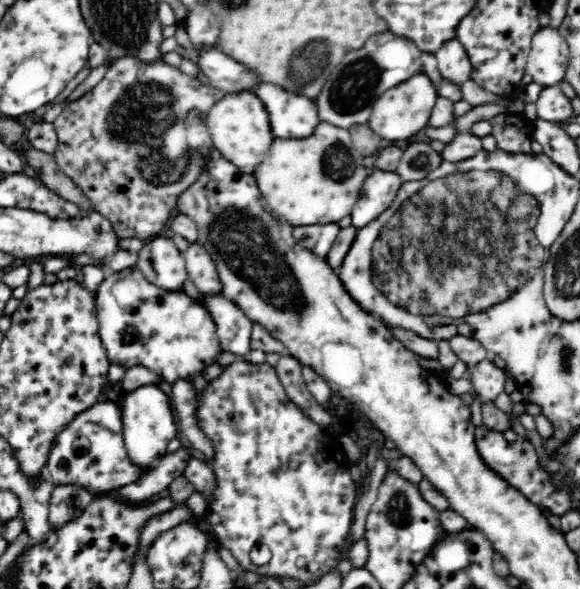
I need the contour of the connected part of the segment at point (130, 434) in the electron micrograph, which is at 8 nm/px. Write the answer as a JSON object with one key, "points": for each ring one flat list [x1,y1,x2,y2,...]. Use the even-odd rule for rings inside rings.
{"points":[[142,385,127,393,123,403,119,405,122,411,122,436,127,456,136,467,148,470,167,454,168,442,176,436,176,424,172,419,168,396,157,385]]}

